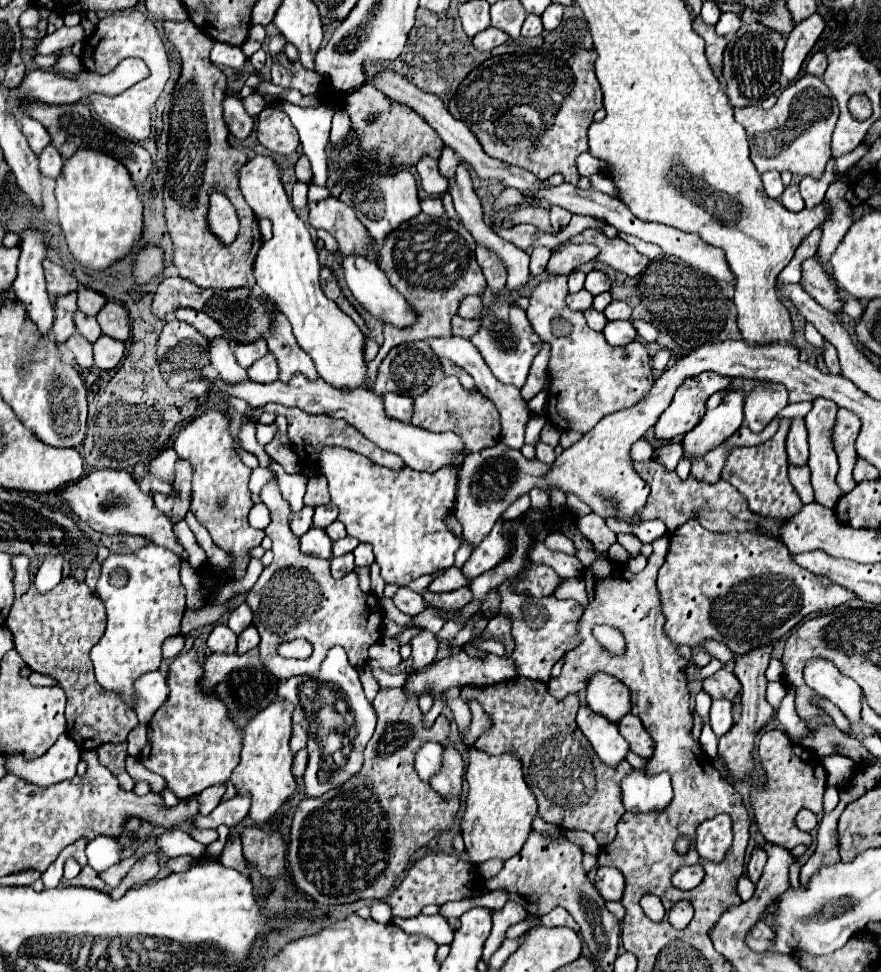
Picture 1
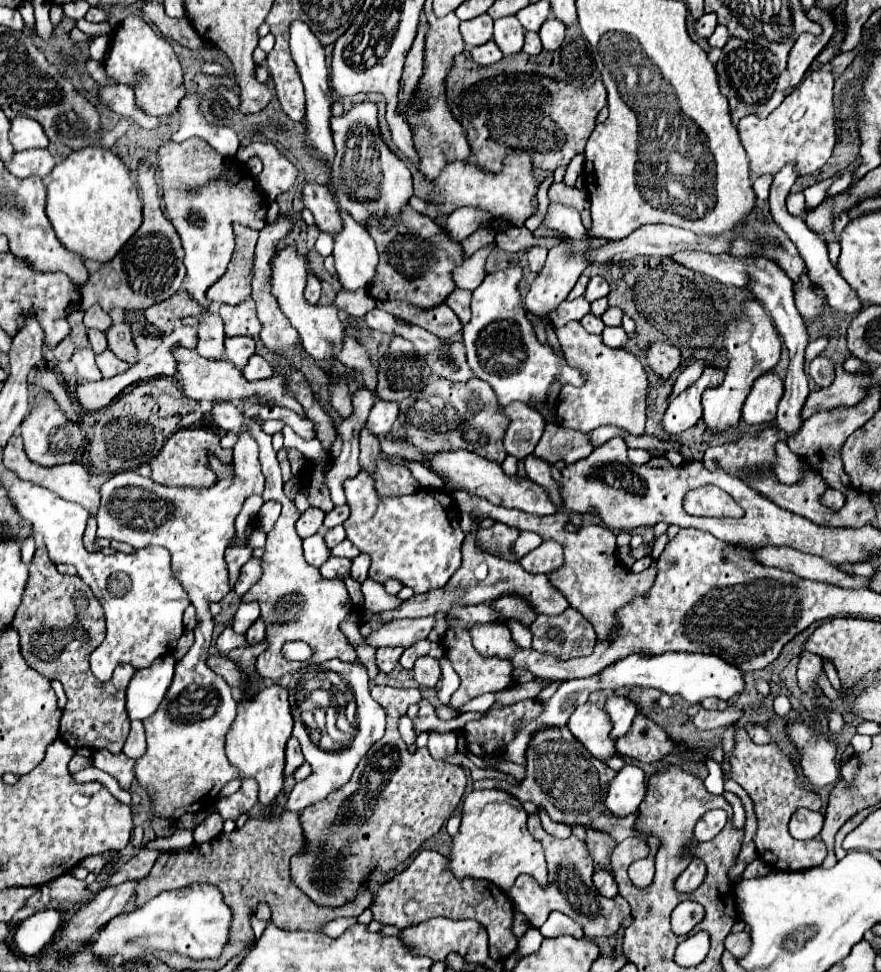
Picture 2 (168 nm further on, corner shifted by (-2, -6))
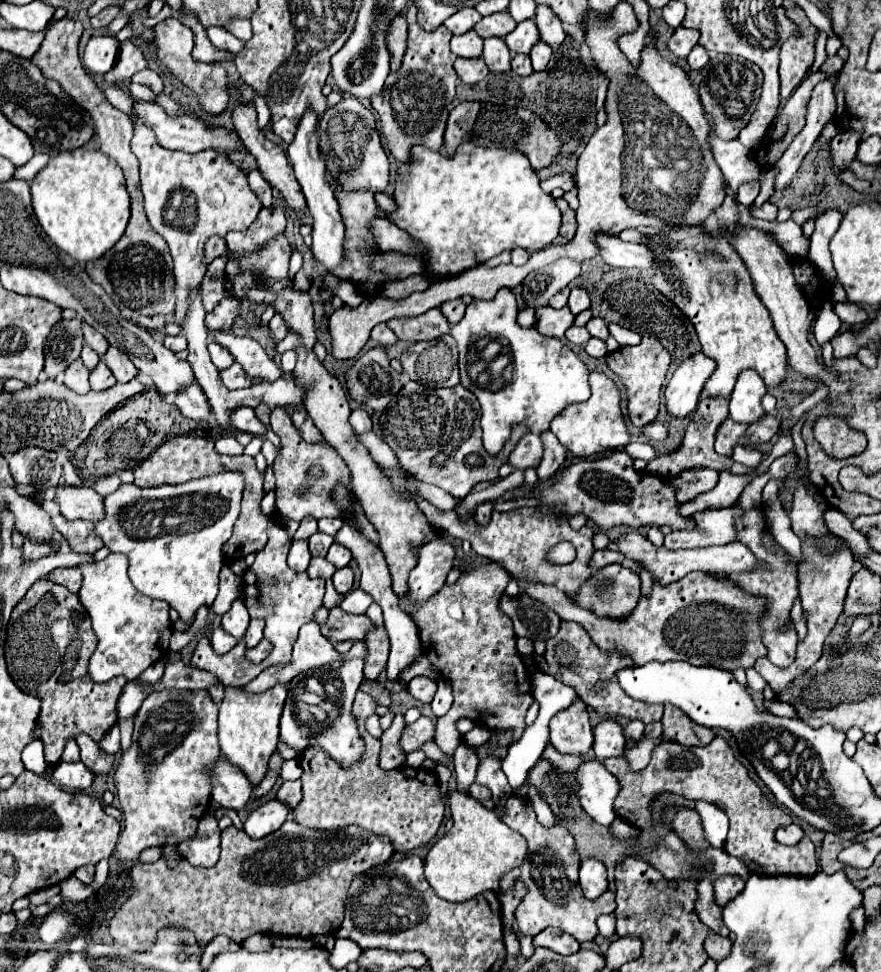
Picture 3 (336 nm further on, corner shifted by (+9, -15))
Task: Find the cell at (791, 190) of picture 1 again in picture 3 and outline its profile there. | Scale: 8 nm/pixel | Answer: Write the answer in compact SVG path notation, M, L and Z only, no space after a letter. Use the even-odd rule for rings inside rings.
M766 201L760 209L750 209L750 215L752 217L758 217L758 219L766 219L766 221L776 221L776 215L778 215L778 207L770 201Z

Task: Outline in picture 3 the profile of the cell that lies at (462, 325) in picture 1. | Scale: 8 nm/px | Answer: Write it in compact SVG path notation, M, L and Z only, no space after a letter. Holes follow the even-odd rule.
M440 309L426 311L424 315L418 315L418 317L390 319L388 327L398 335L398 339L406 343L432 341L432 339L440 339L450 333L450 323L440 313Z

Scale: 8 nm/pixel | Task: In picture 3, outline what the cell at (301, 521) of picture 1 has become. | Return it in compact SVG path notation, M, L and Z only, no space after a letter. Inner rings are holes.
M306 517L306 519L302 519L302 521L300 521L298 531L294 533L294 541L298 541L298 539L310 539L310 535L314 535L316 531L318 531L316 521L314 521L312 517Z

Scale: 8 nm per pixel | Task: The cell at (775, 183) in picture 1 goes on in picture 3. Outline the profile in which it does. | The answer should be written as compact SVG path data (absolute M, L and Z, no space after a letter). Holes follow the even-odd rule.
M748 181L748 183L740 185L740 189L738 189L738 201L740 201L742 205L750 207L752 201L756 199L758 191L760 191L760 183L758 183L758 181Z

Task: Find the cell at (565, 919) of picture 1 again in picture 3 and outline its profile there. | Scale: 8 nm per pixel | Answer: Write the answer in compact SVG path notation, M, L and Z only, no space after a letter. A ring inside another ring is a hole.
M548 927L548 929L540 931L538 935L534 935L534 947L548 947L560 955L570 955L580 949L580 943L574 937L570 937L568 933Z

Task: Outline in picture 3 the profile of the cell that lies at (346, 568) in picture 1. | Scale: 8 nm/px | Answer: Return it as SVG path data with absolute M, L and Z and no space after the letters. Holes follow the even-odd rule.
M314 557L310 561L310 567L308 567L308 577L330 579L334 575L334 571L336 571L336 567L332 567L332 563L328 563L324 557Z

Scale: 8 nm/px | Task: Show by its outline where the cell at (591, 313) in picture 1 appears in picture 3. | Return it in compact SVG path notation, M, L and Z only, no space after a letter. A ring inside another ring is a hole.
M572 325L568 331L566 331L566 339L574 345L586 345L588 339L590 339L590 333L586 327L578 327L578 325Z

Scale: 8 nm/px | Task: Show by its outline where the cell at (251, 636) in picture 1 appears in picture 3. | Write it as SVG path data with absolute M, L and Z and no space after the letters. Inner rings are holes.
M252 619L250 621L250 627L248 627L246 635L244 635L246 647L254 647L262 639L262 629L264 629L264 621L262 619Z

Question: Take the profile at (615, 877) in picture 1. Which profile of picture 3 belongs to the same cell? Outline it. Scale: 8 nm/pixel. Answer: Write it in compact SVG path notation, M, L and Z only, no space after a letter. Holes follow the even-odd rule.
M584 859L580 863L580 887L586 899L598 899L604 891L608 891L606 867L596 859Z

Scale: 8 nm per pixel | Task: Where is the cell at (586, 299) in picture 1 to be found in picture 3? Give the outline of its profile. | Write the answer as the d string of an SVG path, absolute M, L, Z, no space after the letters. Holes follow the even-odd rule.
M540 307L536 309L536 329L546 337L562 339L566 329L574 325L574 315L568 307L554 309L554 307Z

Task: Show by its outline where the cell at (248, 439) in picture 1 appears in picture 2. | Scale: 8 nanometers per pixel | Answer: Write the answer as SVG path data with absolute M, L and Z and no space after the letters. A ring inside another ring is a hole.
M213 402L211 414L213 414L217 426L227 430L227 432L239 434L243 426L247 426L251 430L251 436L259 444L261 470L267 478L263 498L265 500L277 500L283 506L283 512L281 512L279 520L275 522L273 530L267 534L265 554L261 556L263 574L249 588L249 592L243 596L245 602L251 602L251 600L259 602L261 618L267 624L267 642L269 642L269 646L255 662L255 668L257 668L259 676L277 682L283 674L291 674L291 672L301 670L309 664L321 664L321 662L331 660L331 658L339 658L343 662L357 662L355 650L349 646L349 640L339 630L339 622L353 612L353 604L351 604L351 600L347 596L347 590L345 590L341 580L325 580L319 572L319 566L329 558L329 548L327 548L323 536L313 534L313 536L305 538L303 540L303 550L301 550L301 538L295 532L295 522L299 520L301 512L295 508L295 504L283 492L281 468L279 468L279 462L277 462L277 452L271 446L271 436L261 430L261 426L255 418L243 418L239 408L231 402ZM291 640L305 640L313 650L311 660L307 660L307 662L285 660L283 654L281 654L281 648L283 648L285 642L291 642Z

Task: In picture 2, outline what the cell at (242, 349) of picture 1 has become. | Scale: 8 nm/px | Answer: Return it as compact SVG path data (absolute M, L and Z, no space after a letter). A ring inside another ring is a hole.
M233 336L233 338L225 338L225 352L227 358L241 370L249 356L255 352L255 340L251 336Z

